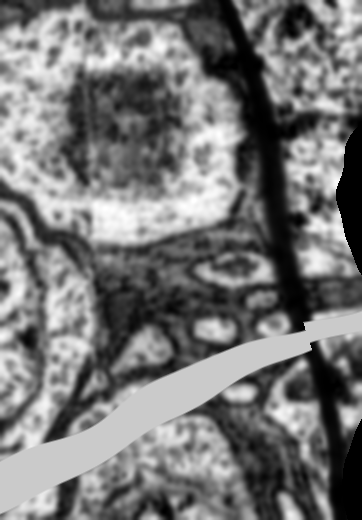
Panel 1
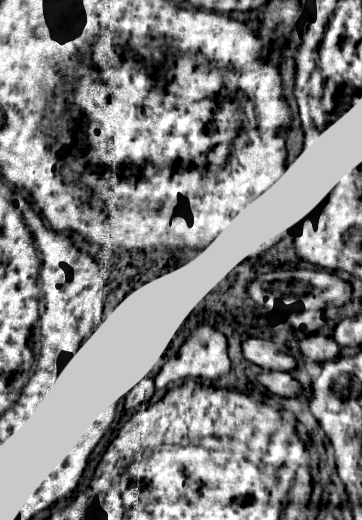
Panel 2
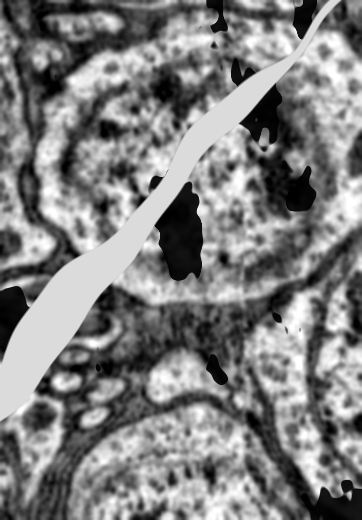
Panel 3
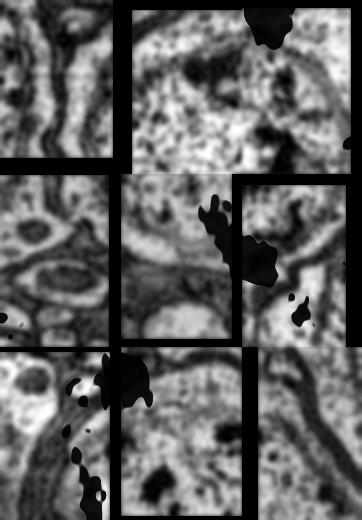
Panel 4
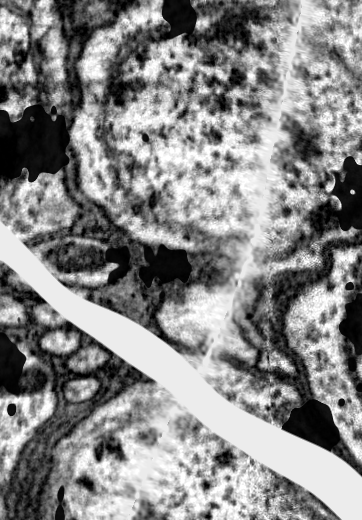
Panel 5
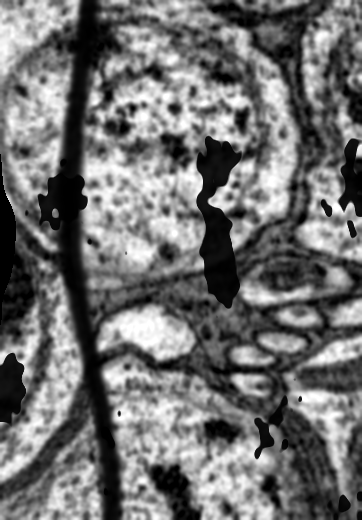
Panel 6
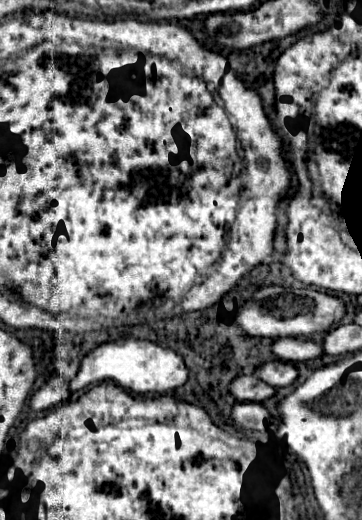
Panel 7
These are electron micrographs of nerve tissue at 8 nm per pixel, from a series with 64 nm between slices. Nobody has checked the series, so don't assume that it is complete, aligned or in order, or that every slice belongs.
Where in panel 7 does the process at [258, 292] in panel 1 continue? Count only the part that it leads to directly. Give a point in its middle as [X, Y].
[289, 349]

